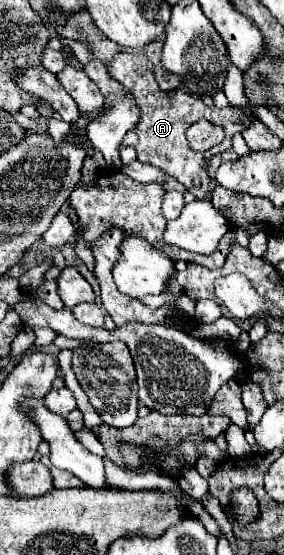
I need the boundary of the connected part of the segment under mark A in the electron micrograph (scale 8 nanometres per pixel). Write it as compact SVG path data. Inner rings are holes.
M119 52L115 54L115 58L109 64L109 76L113 80L117 80L119 84L123 84L133 96L135 102L141 110L141 120L135 128L135 134L139 136L139 144L137 144L137 158L141 162L149 162L161 170L167 170L169 176L177 178L181 184L185 184L189 190L193 190L193 178L203 178L203 188L199 188L199 194L205 194L209 178L203 176L203 168L201 162L211 158L217 152L229 150L231 148L231 138L237 132L243 132L251 120L251 116L241 114L235 108L209 108L205 106L199 98L193 98L189 94L185 94L183 90L175 90L175 92L163 92L155 78L153 78L153 70L151 70L151 62L147 56L143 54L129 54L129 52ZM197 120L209 120L213 124L219 124L219 120L225 120L225 124L219 124L225 130L225 140L217 146L213 146L207 152L195 152L191 150L185 132L187 128L197 122Z

